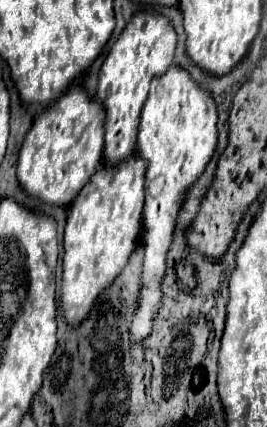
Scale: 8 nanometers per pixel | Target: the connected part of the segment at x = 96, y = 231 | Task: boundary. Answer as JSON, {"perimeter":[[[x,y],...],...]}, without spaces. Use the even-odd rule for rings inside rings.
{"perimeter":[[[133,157],[123,169],[99,169],[81,189],[69,207],[63,237],[63,279],[61,311],[69,327],[87,319],[97,297],[115,281],[137,247],[141,233],[141,213],[145,205],[143,161]]]}

